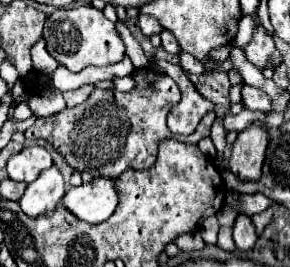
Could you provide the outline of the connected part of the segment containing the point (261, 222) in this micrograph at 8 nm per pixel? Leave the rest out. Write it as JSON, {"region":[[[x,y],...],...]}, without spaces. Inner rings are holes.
{"region":[[[267,208],[265,212],[251,216],[251,220],[253,220],[253,224],[255,224],[255,228],[257,228],[257,234],[259,234],[259,236],[263,234],[263,228],[267,228],[267,224],[271,222],[271,218],[273,218],[273,208]]]}

